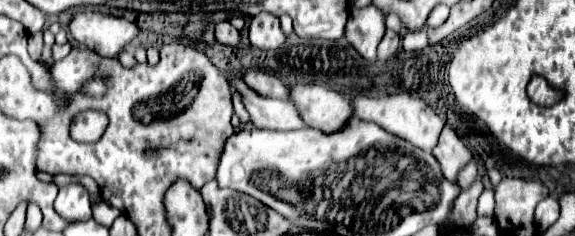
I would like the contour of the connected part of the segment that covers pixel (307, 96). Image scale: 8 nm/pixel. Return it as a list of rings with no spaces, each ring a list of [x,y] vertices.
[[[296,84],[290,86],[290,102],[296,106],[302,122],[320,132],[336,132],[352,116],[352,104],[346,96],[320,86]]]

